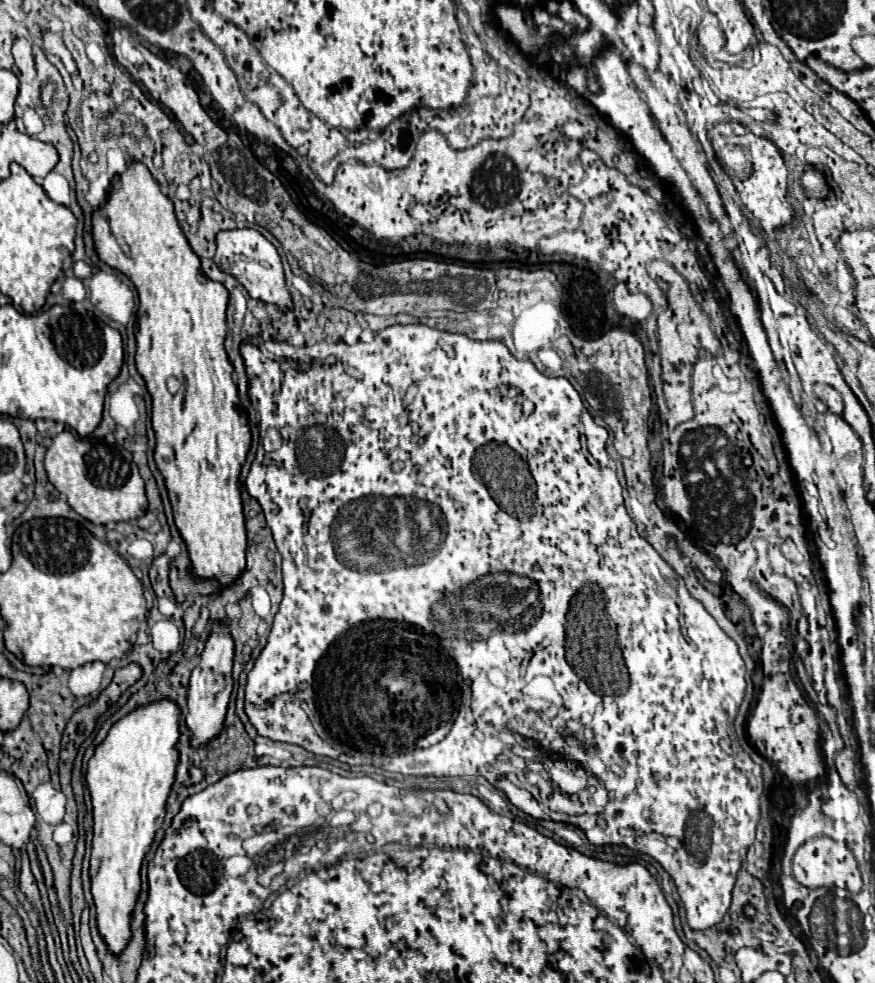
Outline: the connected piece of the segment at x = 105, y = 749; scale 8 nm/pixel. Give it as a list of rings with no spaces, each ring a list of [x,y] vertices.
[[[168,700],[154,702],[146,708],[136,708],[110,728],[106,740],[96,748],[88,762],[86,784],[92,796],[94,812],[94,838],[90,852],[92,896],[96,904],[98,932],[114,956],[120,956],[132,938],[130,922],[140,894],[140,866],[154,840],[154,832],[162,826],[164,820],[164,806],[178,764],[178,752],[174,748],[178,740],[178,714],[178,706]]]

